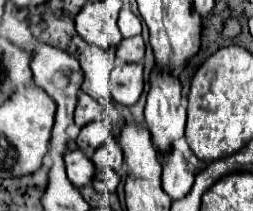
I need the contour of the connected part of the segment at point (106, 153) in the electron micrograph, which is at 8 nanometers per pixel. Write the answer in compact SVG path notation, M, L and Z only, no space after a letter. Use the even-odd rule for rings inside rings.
M109 136L105 140L105 144L101 148L97 148L97 152L93 154L91 158L95 162L95 166L99 170L105 170L105 168L113 168L115 172L121 170L121 164L123 164L123 150L117 142L115 136Z

